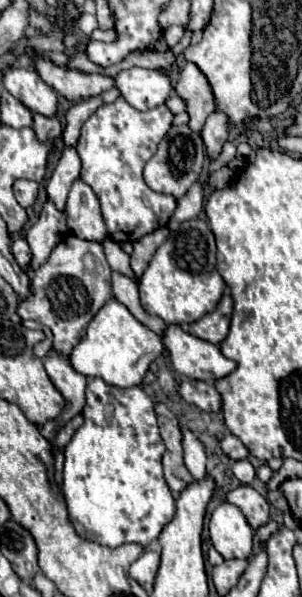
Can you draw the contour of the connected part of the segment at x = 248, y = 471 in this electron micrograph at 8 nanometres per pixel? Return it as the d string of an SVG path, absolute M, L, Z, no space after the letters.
M239 460L237 467L232 469L233 474L242 484L250 485L255 479L256 471L253 465L247 460Z

